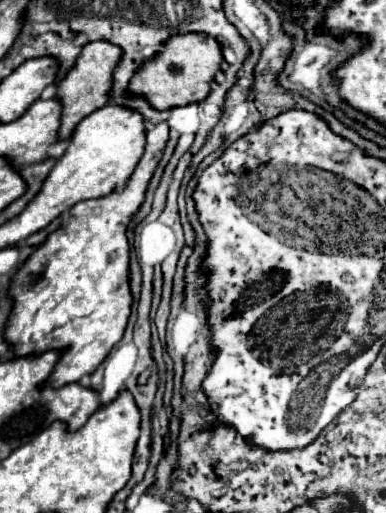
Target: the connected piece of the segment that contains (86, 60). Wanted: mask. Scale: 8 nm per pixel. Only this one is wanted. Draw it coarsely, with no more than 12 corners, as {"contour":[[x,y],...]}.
{"contour":[[107,41],[81,49],[57,83],[59,141],[107,105],[121,49]]}

